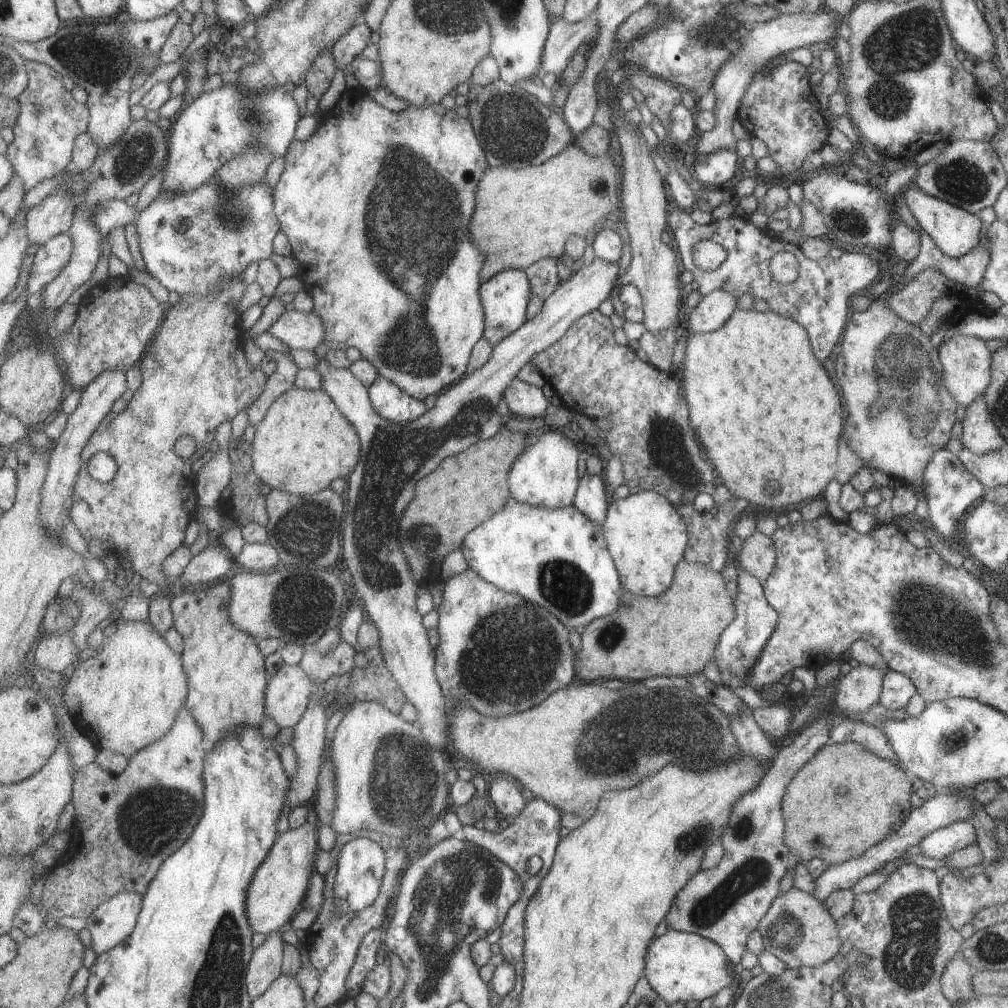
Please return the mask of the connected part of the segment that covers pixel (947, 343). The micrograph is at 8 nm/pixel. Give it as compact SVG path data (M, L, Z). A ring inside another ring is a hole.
M954 334L950 340L943 340L939 346L939 358L942 364L942 384L954 396L958 405L968 406L978 396L983 396L991 380L992 352L986 344L986 339Z

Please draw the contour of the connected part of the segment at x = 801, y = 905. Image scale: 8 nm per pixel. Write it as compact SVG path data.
M794 887L774 899L757 928L762 934L765 950L780 958L788 969L801 966L818 968L838 956L843 943L838 934L836 920L832 918L823 902L814 895Z

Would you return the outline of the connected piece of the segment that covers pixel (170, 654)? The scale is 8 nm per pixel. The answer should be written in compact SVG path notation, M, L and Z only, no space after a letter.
M117 617L116 622L117 631L107 638L104 648L86 661L79 660L69 672L70 682L66 686L64 700L82 733L94 742L96 748L132 758L172 732L190 696L190 677L184 668L184 656L170 646L152 621L130 622L124 617Z

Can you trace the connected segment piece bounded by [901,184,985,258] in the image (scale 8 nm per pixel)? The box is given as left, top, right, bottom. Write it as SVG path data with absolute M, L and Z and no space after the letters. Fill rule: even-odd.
M915 184L905 187L901 195L906 200L906 206L916 218L918 224L930 234L938 248L946 256L960 258L982 242L985 224L980 220L979 215L930 196L926 192L922 192Z

